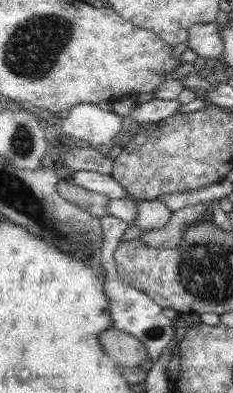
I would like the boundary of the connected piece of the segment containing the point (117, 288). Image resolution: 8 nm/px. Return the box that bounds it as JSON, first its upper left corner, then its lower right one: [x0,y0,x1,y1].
[98,215,174,363]

